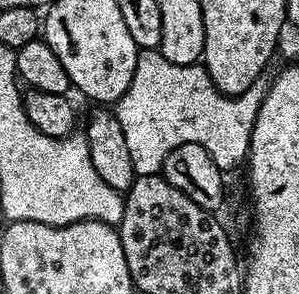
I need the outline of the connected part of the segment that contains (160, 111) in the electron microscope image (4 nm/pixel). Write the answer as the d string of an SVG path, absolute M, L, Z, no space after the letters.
M160 49L141 50L137 55L135 76L131 76L131 88L123 92L123 96L115 104L117 119L121 121L123 132L127 136L127 144L133 153L133 167L138 174L161 174L165 165L165 157L179 144L199 144L207 148L211 160L222 172L230 172L237 165L244 163L249 157L249 141L255 120L259 116L259 108L265 99L267 86L258 80L242 94L227 95L219 92L205 71L204 65L180 66L171 64L162 56Z

